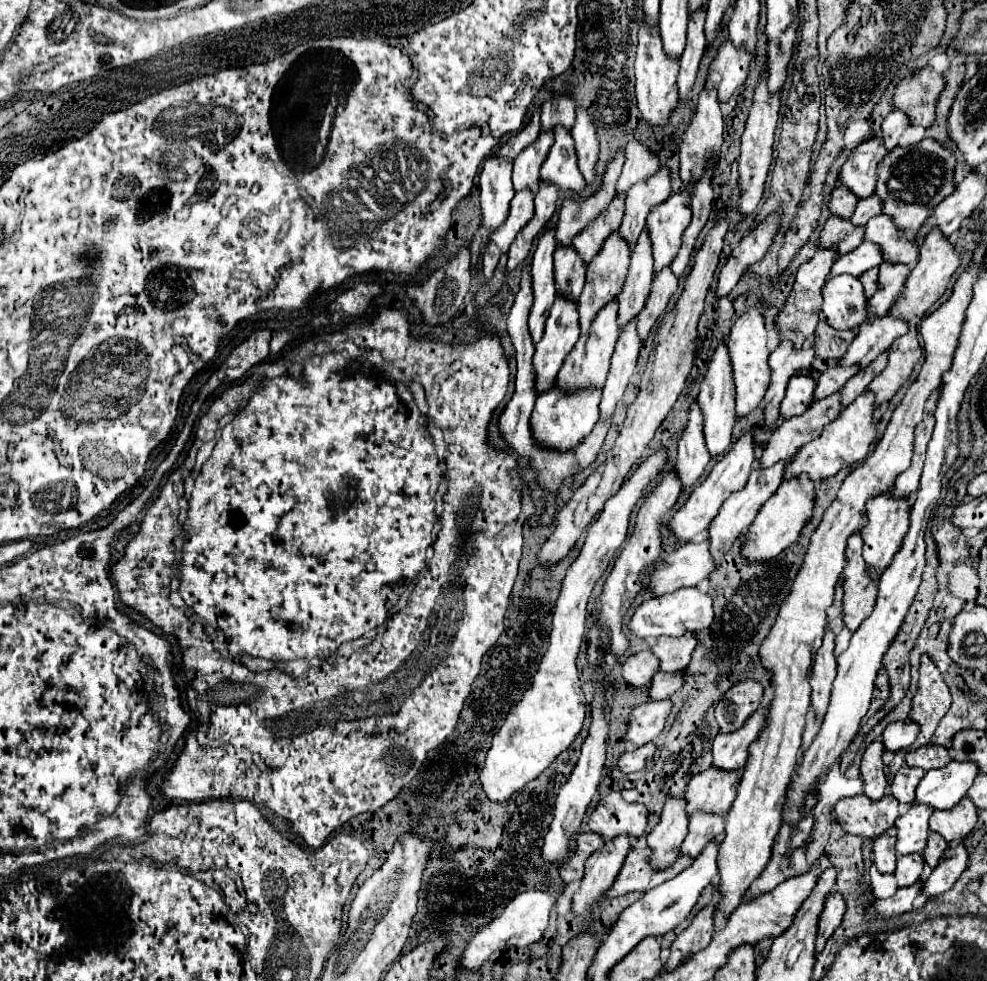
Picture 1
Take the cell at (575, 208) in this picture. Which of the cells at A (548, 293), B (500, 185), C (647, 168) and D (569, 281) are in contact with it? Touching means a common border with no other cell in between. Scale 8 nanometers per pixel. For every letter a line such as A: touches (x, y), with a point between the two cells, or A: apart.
A: touches (554, 237)
B: apart
C: touches (619, 172)
D: touches (564, 246)

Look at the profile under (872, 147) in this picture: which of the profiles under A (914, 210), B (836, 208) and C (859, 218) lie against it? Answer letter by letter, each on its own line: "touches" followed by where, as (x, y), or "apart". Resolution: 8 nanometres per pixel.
A: touches (877, 172)
B: touches (849, 189)
C: touches (867, 196)

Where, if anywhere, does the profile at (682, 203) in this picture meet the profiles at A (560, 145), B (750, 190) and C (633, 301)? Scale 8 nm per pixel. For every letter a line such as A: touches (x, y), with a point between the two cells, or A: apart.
A: apart
B: apart
C: touches (651, 251)

